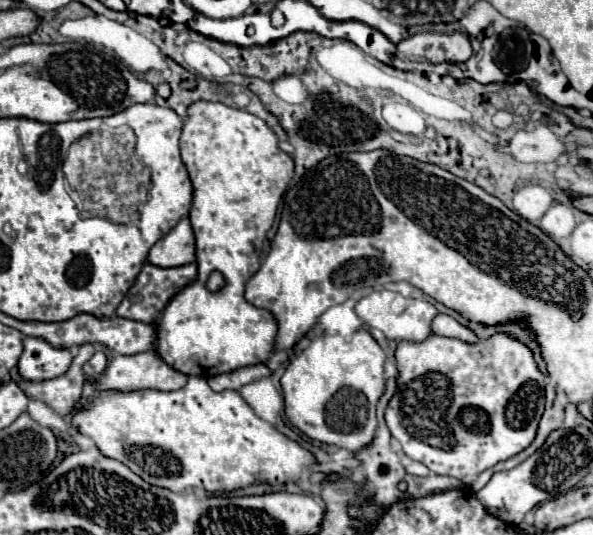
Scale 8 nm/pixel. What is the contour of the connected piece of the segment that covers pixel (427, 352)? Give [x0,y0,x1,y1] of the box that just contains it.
[385,333,545,479]

